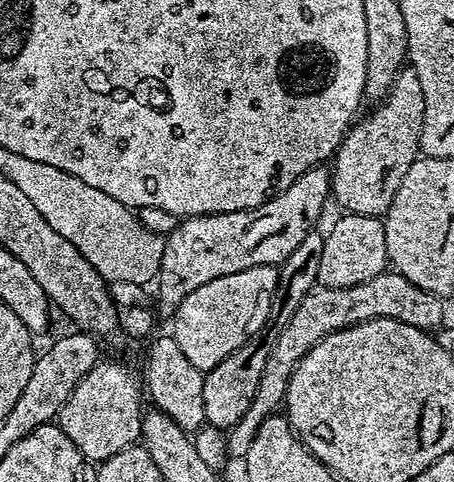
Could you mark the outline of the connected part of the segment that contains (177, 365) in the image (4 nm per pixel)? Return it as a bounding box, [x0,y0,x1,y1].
[142,336,205,432]

